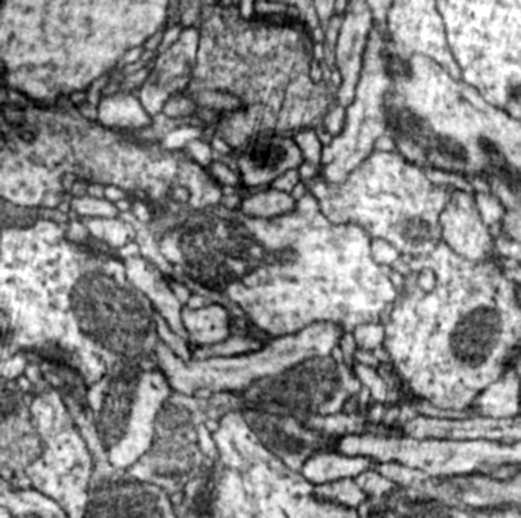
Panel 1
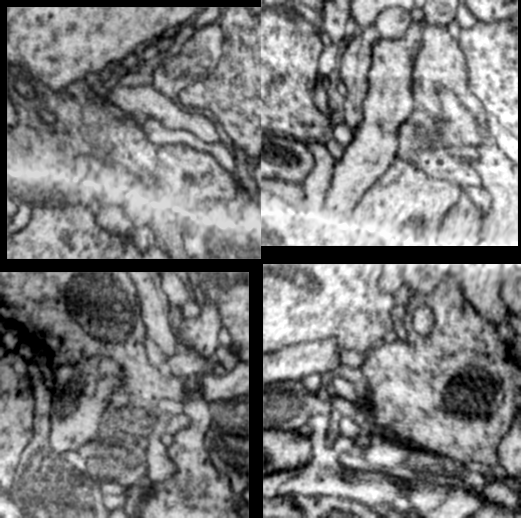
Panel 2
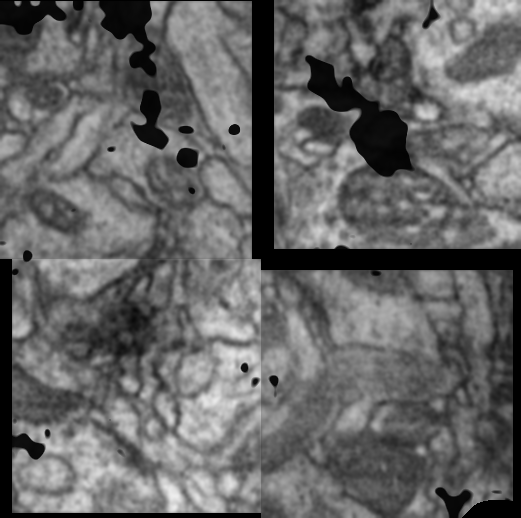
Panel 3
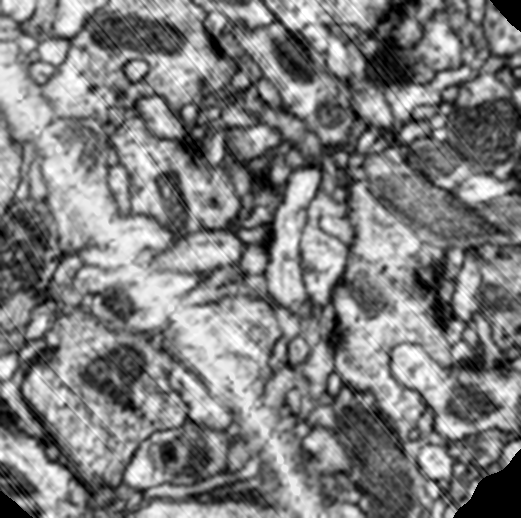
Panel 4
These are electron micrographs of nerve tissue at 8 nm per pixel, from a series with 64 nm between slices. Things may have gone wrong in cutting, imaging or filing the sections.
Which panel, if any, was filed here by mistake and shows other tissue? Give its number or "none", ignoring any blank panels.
none

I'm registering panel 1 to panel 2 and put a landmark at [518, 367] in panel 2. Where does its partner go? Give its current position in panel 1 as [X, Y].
[520, 308]

